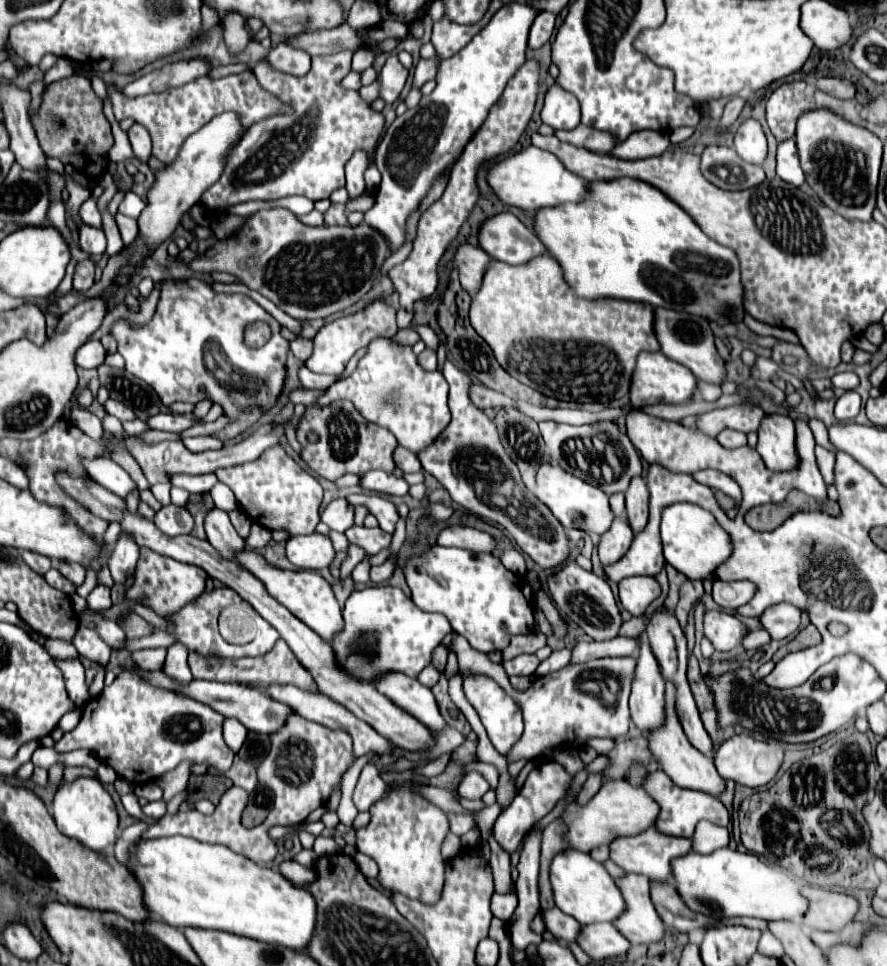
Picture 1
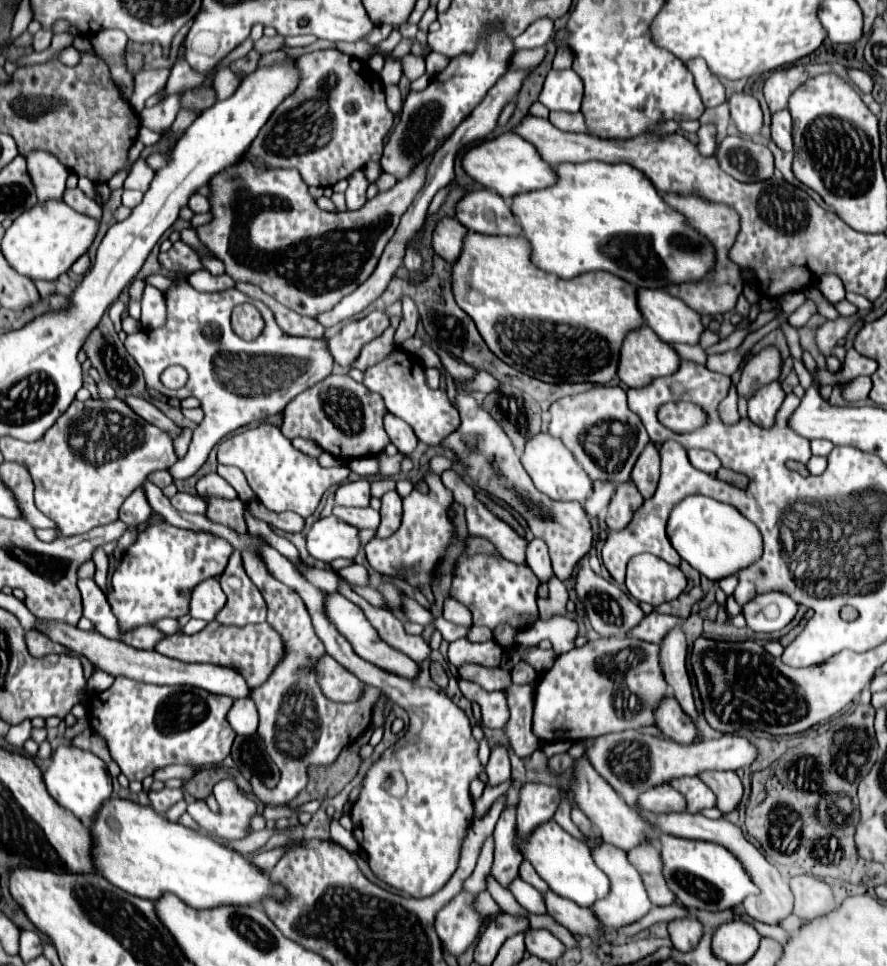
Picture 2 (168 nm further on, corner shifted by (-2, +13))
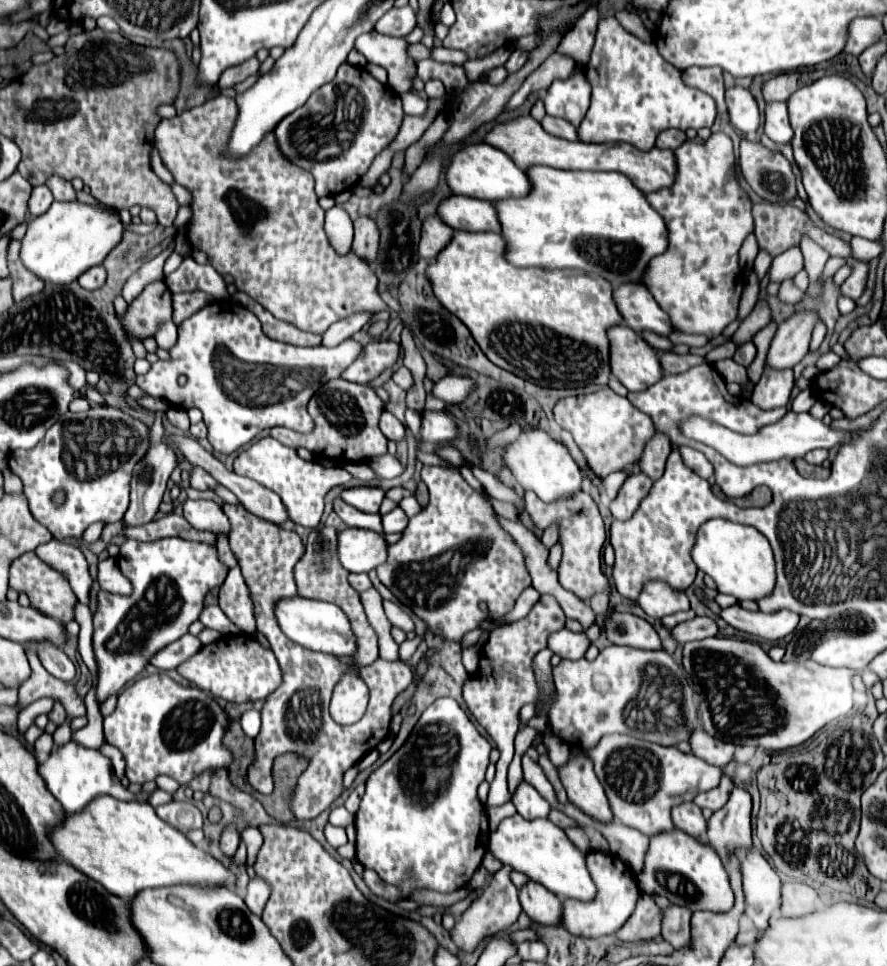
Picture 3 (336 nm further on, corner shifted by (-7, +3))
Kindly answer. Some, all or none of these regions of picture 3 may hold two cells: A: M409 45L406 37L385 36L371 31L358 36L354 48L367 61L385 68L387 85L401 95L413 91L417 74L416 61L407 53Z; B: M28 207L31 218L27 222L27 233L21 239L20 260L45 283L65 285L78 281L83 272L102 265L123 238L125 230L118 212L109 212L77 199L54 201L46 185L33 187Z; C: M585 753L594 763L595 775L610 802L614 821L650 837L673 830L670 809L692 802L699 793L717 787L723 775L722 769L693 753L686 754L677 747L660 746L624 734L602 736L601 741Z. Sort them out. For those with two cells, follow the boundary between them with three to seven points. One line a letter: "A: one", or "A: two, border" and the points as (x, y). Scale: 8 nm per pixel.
A: one
B: two, border (54, 201), (43, 213), (31, 218)
C: one

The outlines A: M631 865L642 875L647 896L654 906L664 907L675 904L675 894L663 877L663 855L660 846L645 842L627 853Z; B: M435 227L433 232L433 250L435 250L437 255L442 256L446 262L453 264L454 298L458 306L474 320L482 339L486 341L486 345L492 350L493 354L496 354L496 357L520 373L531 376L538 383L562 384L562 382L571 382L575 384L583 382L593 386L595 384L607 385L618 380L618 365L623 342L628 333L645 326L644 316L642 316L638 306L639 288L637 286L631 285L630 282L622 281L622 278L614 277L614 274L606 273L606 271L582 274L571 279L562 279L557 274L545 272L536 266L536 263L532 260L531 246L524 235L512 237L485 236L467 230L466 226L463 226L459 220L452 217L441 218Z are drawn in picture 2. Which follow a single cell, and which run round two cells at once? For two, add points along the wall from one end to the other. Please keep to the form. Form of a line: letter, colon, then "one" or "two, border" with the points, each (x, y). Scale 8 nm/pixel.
A: one
B: two, border (469, 231), (462, 242), (461, 251), (454, 265)

